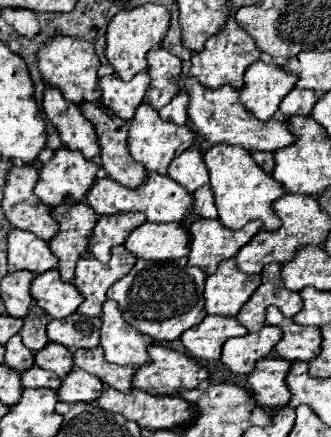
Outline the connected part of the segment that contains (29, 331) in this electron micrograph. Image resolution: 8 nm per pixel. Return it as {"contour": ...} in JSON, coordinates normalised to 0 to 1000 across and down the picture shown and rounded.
{"contour":[[[97,686],[97,705],[85,709],[85,723],[73,728],[73,751],[60,755],[73,792],[85,792],[97,805],[115,805],[151,783],[139,769],[145,737],[151,737],[151,723]]]}

